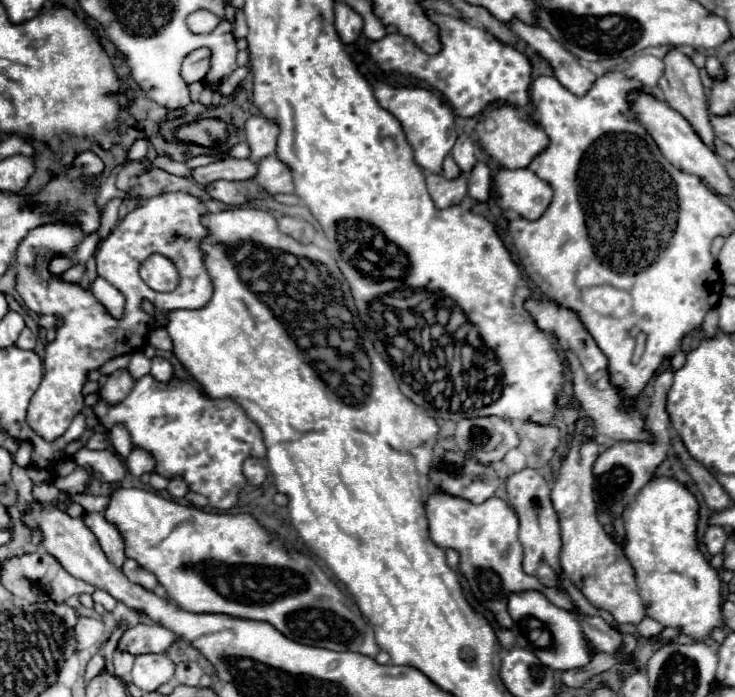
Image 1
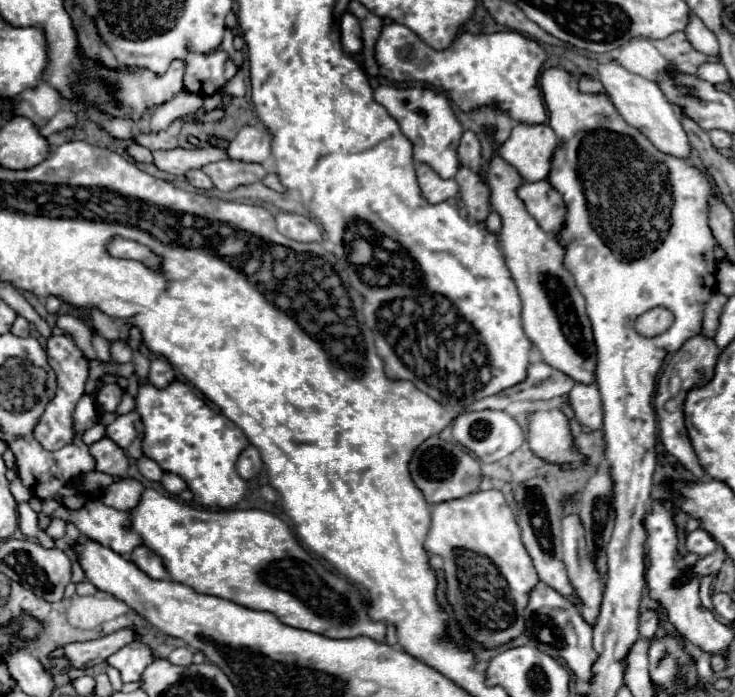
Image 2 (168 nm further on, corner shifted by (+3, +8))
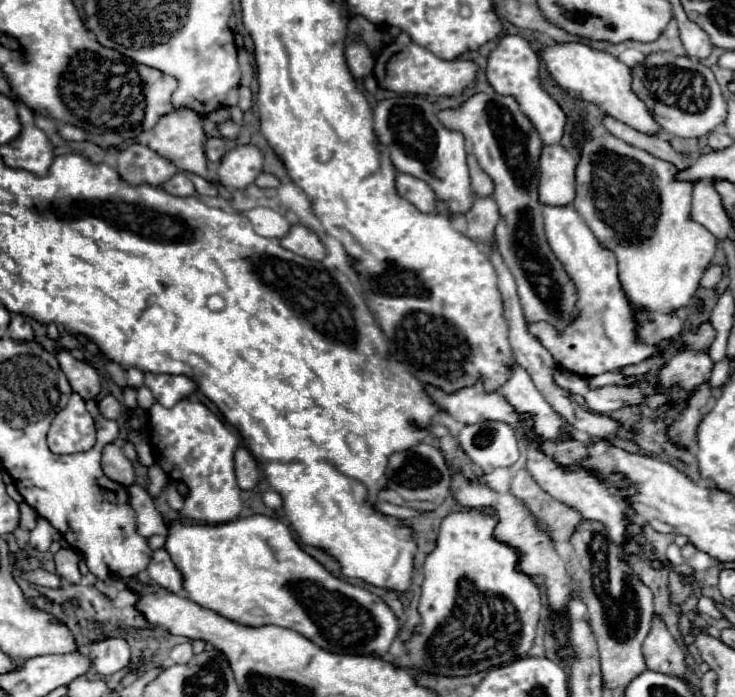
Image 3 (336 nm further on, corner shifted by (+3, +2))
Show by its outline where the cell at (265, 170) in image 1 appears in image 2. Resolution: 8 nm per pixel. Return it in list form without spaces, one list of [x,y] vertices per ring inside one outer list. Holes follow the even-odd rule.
[[[223,160],[217,164],[207,164],[203,168],[203,172],[209,174],[215,188],[219,188],[223,192],[229,192],[237,186],[261,182],[267,176],[267,170],[263,164],[239,162],[239,160]]]

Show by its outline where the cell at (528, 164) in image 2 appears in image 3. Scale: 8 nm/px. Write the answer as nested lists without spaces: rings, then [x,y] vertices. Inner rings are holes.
[[[559,144],[545,146],[539,168],[539,202],[547,206],[571,206],[575,200],[577,158]]]

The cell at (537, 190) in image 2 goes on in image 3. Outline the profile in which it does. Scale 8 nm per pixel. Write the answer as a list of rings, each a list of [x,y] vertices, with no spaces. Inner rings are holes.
[[[545,206],[543,218],[545,218],[547,242],[577,290],[579,318],[571,322],[565,332],[559,332],[549,322],[527,322],[529,334],[533,334],[551,352],[557,368],[573,372],[583,378],[591,378],[609,370],[621,370],[625,366],[639,364],[665,350],[667,354],[683,350],[709,350],[711,342],[715,340],[715,330],[709,322],[703,322],[695,330],[685,326],[683,332],[675,338],[675,342],[665,340],[655,346],[639,342],[635,310],[621,288],[615,254],[599,244],[599,240],[589,230],[585,220],[571,206],[567,208]]]

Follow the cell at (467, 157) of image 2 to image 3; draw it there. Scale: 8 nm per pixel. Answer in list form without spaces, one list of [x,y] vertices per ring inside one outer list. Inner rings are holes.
[[[473,154],[467,156],[467,162],[469,162],[469,172],[471,172],[471,180],[473,180],[473,190],[477,196],[485,198],[485,196],[491,196],[493,194],[493,180],[479,168],[477,160],[473,158]]]

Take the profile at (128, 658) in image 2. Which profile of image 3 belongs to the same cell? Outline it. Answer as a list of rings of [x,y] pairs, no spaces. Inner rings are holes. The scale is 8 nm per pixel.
[[[107,638],[89,644],[91,666],[99,674],[115,674],[131,660],[131,648],[123,638]]]

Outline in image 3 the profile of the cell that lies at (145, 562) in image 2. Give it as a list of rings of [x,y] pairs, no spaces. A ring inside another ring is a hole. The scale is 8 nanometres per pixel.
[[[155,550],[155,552],[153,552],[153,558],[151,558],[145,574],[147,574],[153,582],[161,584],[165,590],[187,597],[183,589],[183,576],[181,576],[181,572],[177,570],[177,566],[173,564],[171,556],[167,554],[167,550]]]

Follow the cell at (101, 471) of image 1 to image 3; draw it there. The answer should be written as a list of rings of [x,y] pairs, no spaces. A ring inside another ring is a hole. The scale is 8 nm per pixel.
[[[107,444],[103,448],[101,468],[103,468],[107,478],[111,478],[115,482],[121,482],[123,486],[131,486],[135,482],[133,464],[125,458],[121,446],[117,446],[117,444]]]

